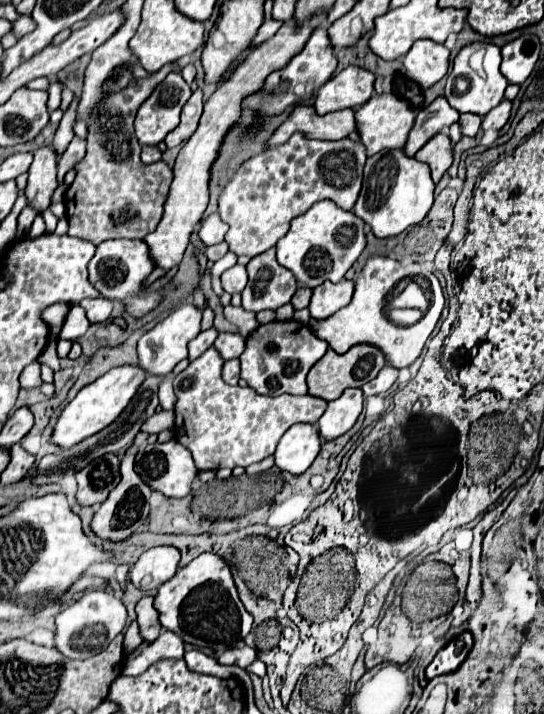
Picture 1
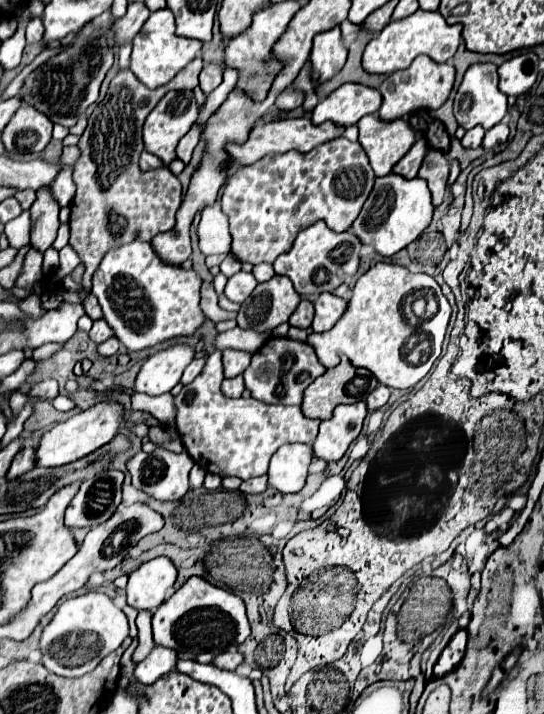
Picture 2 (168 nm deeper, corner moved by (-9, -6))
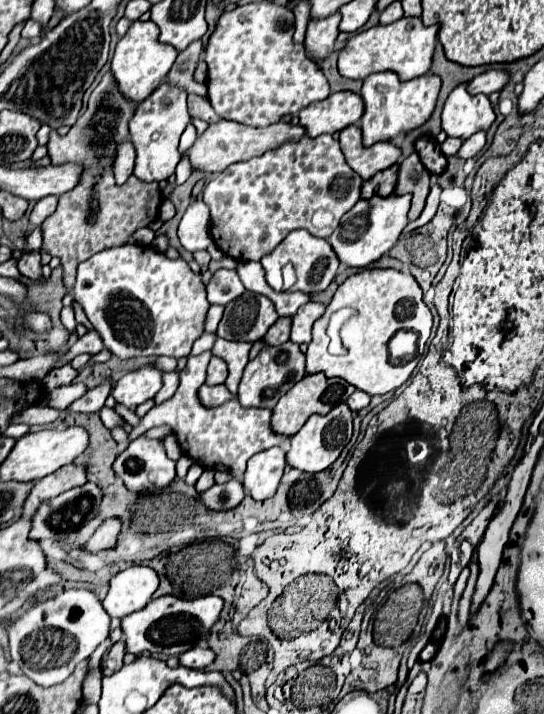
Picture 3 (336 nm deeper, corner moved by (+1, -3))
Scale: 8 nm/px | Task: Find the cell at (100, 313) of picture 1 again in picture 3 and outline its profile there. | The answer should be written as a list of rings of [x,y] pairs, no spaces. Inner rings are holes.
[[[95,330],[93,332],[87,332],[83,338],[79,338],[59,360],[55,360],[55,364],[53,364],[53,368],[61,368],[61,366],[65,366],[65,364],[69,364],[75,356],[79,356],[79,354],[89,354],[89,356],[93,356],[93,354],[97,354],[97,352],[101,352],[103,350],[103,344],[101,344],[101,338],[95,334]]]

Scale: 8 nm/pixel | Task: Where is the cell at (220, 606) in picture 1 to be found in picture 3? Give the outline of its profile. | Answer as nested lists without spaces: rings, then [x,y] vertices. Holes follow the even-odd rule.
[[[161,596],[151,600],[145,608],[121,618],[121,630],[125,640],[125,650],[129,654],[151,652],[163,656],[179,656],[189,650],[195,642],[209,636],[209,628],[219,620],[223,600],[219,596],[201,596],[195,600],[185,600],[177,596]]]

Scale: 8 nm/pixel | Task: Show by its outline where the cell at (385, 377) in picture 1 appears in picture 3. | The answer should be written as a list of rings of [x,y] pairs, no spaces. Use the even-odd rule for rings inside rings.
[[[353,392],[345,402],[353,412],[359,412],[361,408],[365,408],[369,404],[369,400],[371,400],[371,396],[365,396],[363,392]]]

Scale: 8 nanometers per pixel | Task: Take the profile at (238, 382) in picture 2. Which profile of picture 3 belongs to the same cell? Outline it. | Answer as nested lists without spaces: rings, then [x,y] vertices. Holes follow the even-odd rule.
[[[203,384],[199,388],[199,402],[205,406],[205,408],[211,408],[211,406],[221,406],[223,402],[227,400],[233,400],[235,396],[225,388],[225,384],[219,384],[219,386],[207,386]]]

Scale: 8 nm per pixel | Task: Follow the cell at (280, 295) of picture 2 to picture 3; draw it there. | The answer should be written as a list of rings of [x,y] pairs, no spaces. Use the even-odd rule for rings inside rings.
[[[243,292],[237,300],[225,306],[217,336],[253,344],[265,336],[265,332],[277,322],[277,318],[279,316],[269,298],[255,292]]]

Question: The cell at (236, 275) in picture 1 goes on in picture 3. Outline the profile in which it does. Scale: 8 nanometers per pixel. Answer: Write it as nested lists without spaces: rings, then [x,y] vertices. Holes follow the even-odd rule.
[[[217,270],[207,284],[207,300],[211,304],[229,304],[245,292],[235,270]]]

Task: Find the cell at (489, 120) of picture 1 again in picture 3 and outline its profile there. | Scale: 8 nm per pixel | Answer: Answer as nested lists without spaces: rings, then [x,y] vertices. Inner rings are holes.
[[[477,132],[463,142],[463,146],[457,152],[457,158],[463,158],[463,160],[473,158],[477,152],[481,152],[483,146],[485,146],[485,132]]]

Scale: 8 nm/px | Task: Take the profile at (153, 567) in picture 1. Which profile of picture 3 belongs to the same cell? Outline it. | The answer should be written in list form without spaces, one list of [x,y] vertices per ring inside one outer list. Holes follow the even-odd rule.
[[[131,566],[111,578],[103,608],[111,618],[123,618],[147,606],[159,586],[159,576],[149,566]]]

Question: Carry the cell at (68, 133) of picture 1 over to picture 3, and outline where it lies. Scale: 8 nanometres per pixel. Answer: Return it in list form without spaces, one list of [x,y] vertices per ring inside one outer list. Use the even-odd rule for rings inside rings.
[[[47,196],[45,200],[39,200],[29,216],[29,224],[31,226],[41,226],[45,218],[49,218],[53,212],[55,212],[55,206],[57,206],[57,198],[55,196]]]

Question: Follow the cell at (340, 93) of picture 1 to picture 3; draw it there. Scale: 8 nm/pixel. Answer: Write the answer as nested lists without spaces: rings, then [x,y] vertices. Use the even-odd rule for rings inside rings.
[[[337,92],[327,100],[313,102],[305,110],[301,110],[299,124],[311,138],[317,138],[321,134],[335,134],[351,124],[357,124],[363,108],[365,106],[359,94]]]

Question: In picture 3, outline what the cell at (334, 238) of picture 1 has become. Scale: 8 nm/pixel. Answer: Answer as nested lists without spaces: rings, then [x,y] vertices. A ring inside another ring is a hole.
[[[295,230],[295,232],[289,232],[289,236],[269,254],[265,254],[261,260],[261,266],[265,270],[265,278],[267,278],[267,284],[279,292],[281,290],[281,268],[283,264],[291,262],[293,268],[295,268],[295,274],[297,274],[297,284],[291,288],[291,290],[299,290],[299,292],[305,292],[305,294],[315,294],[315,292],[323,292],[331,280],[335,278],[337,274],[337,268],[339,268],[339,260],[337,256],[333,256],[333,250],[329,248],[329,242],[323,240],[323,238],[315,238],[315,236],[309,236],[309,232],[303,232],[303,230]]]

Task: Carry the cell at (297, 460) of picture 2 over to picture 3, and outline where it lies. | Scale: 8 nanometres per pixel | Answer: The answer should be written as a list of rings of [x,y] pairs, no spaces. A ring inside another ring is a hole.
[[[277,446],[249,458],[247,470],[241,478],[245,494],[249,494],[253,500],[271,498],[281,482],[283,468],[285,468],[285,450]]]

